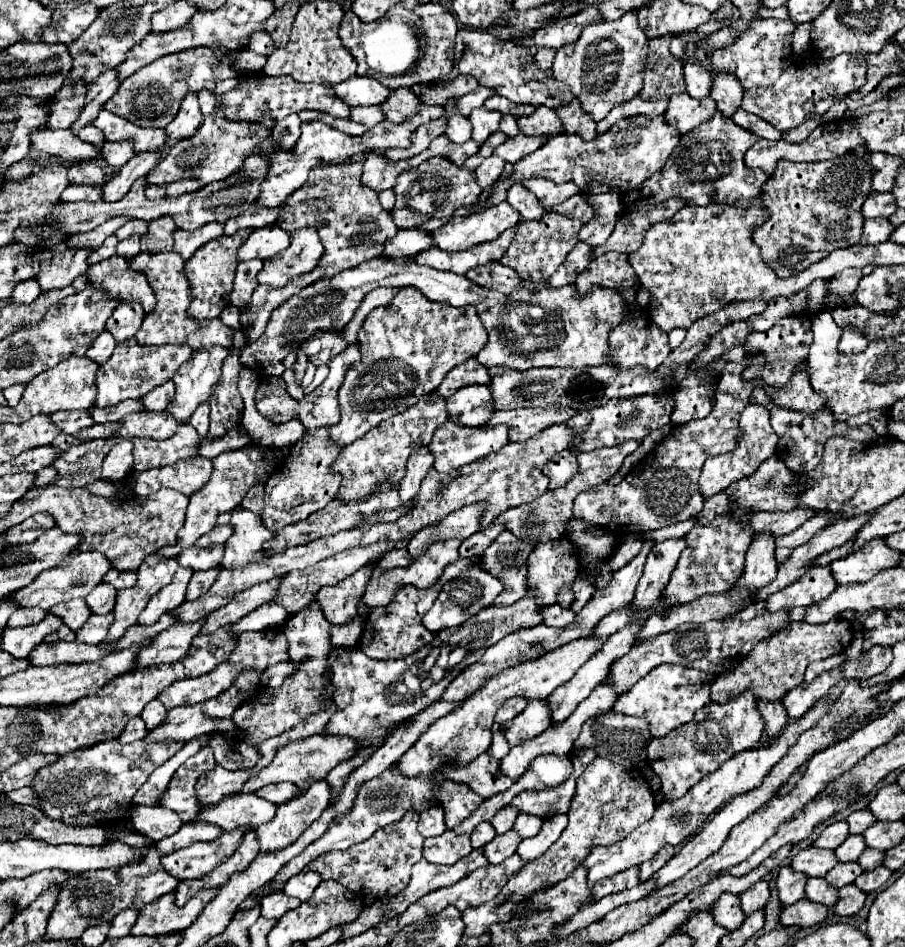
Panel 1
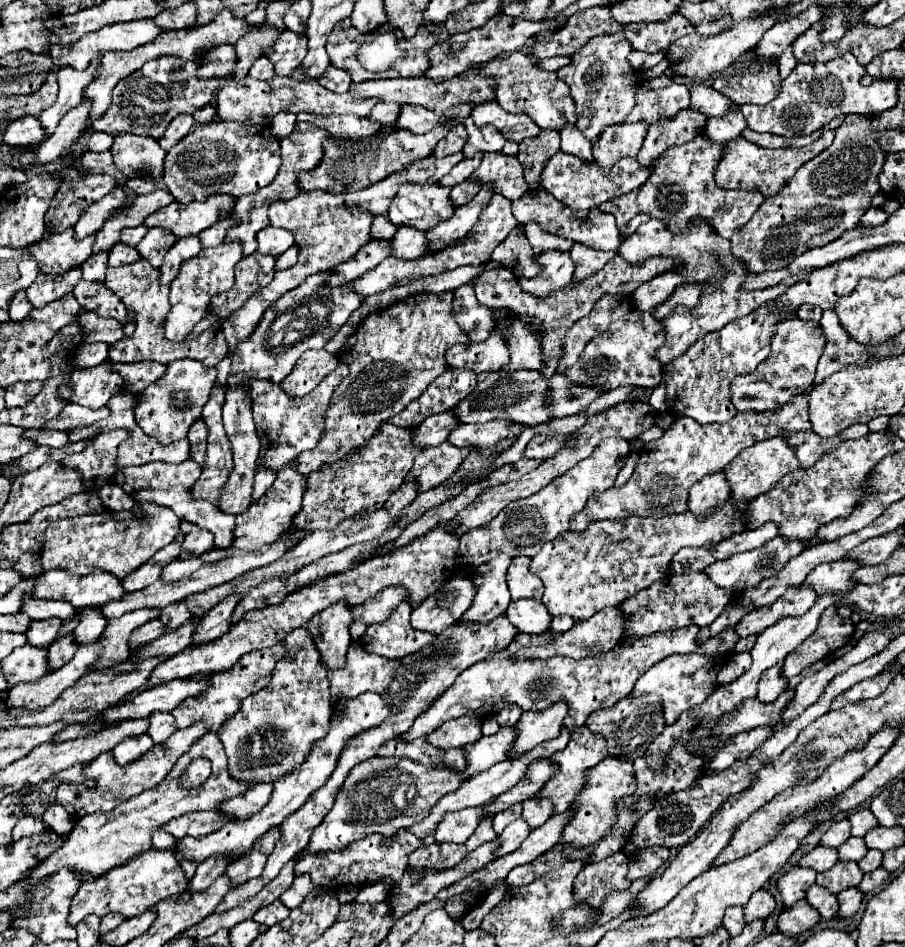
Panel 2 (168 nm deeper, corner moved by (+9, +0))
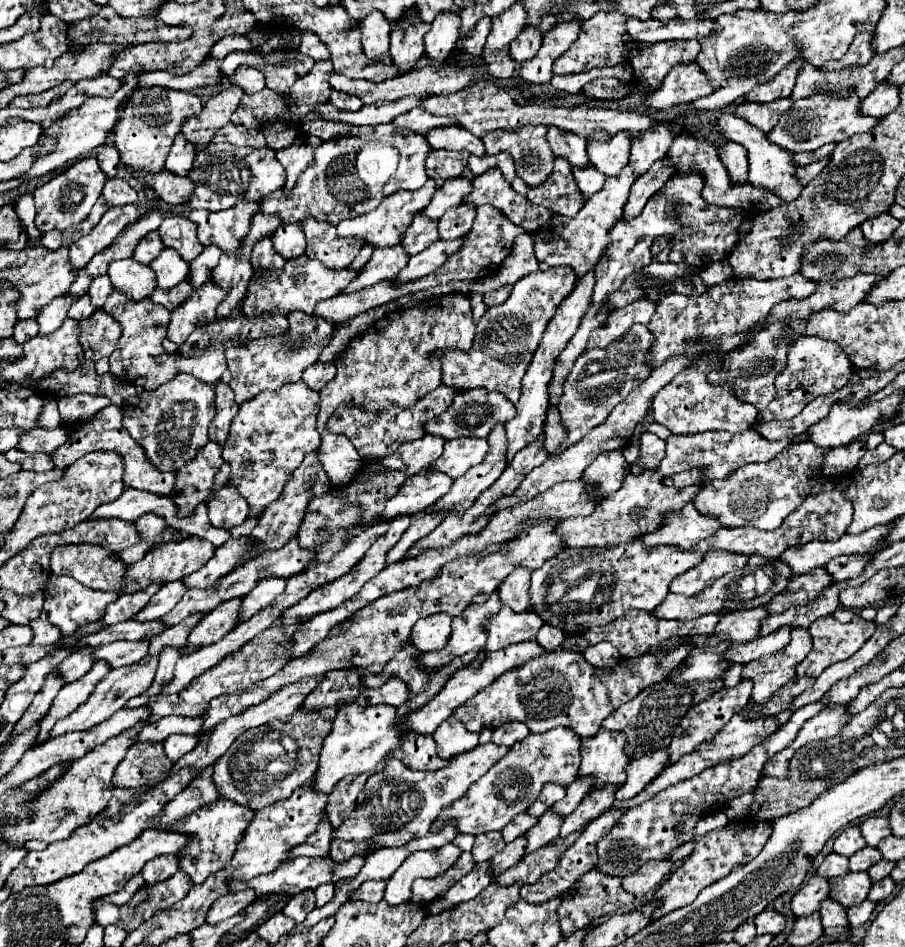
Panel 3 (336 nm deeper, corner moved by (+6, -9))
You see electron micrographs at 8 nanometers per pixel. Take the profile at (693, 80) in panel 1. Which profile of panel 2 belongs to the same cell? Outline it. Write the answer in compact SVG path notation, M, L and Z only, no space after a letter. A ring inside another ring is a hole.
M694 84L690 88L690 108L706 114L708 118L726 114L730 104L732 104L730 98L718 94L714 88L710 88L706 84Z

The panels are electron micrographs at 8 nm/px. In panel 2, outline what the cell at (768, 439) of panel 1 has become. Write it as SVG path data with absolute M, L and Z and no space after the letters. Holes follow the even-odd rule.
M720 470L716 474L706 474L698 484L690 488L688 506L690 512L706 516L712 510L720 508L728 496L730 496L730 482L726 480L726 474Z

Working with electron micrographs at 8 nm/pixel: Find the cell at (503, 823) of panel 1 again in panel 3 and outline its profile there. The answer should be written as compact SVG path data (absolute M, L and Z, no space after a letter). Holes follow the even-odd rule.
M521 813L521 815L517 815L517 819L513 819L501 833L503 833L503 839L507 841L507 843L511 843L511 841L515 841L517 837L521 837L521 835L525 835L531 827L535 827L537 825L537 817L531 817L529 813Z

